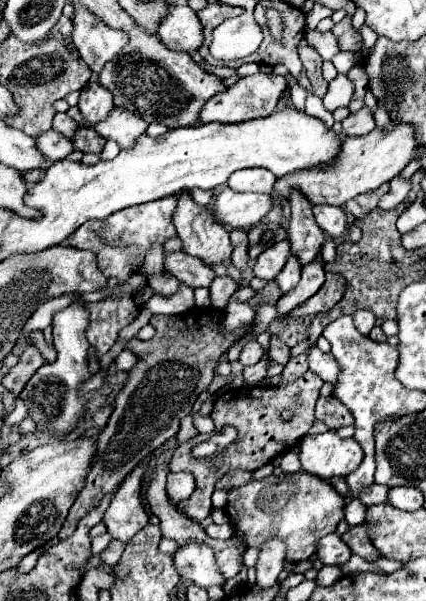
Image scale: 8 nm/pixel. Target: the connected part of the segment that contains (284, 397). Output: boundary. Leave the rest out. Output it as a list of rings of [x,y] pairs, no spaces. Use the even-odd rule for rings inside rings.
[[[307,371],[301,375],[295,383],[287,387],[255,387],[253,391],[245,391],[243,387],[239,389],[227,389],[215,399],[215,409],[211,413],[215,429],[210,434],[199,434],[195,439],[191,439],[185,445],[179,445],[171,457],[171,471],[189,471],[195,475],[197,487],[189,499],[177,504],[178,509],[195,521],[203,521],[207,515],[211,515],[213,505],[211,505],[211,493],[215,489],[215,483],[229,471],[233,469],[243,469],[243,471],[255,471],[257,467],[269,463],[273,457],[287,453],[301,441],[309,427],[315,421],[315,403],[319,397],[319,389],[323,387],[323,379],[315,375],[313,371]],[[289,409],[293,411],[289,421],[281,419],[281,411]],[[226,425],[233,425],[237,429],[237,439],[223,449],[221,453],[197,459],[191,455],[193,441],[201,443],[220,431]]]

